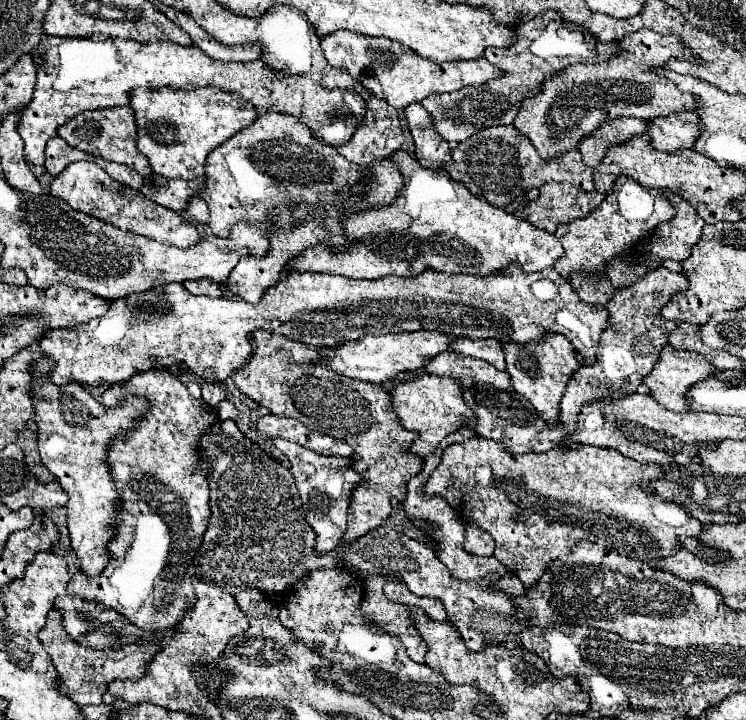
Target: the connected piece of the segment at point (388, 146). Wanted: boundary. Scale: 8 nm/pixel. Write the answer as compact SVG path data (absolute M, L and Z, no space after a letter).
M371 97L371 99L367 101L367 107L368 110L363 117L363 123L359 125L359 131L355 131L353 137L351 137L347 143L343 143L343 145L337 147L337 151L339 151L345 159L349 159L349 161L353 161L353 163L359 163L359 165L363 165L363 167L367 167L367 165L369 165L371 161L375 161L375 159L385 159L385 157L389 157L391 153L399 151L401 145L403 145L403 133L401 133L397 109L391 107L385 100L377 97Z

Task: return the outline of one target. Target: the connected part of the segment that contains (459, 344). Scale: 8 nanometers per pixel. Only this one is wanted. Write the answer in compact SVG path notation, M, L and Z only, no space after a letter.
M453 339L451 349L463 355L469 355L473 359L483 359L491 363L495 369L505 371L505 353L501 349L501 341L497 339L485 339L485 341L469 341L469 339Z

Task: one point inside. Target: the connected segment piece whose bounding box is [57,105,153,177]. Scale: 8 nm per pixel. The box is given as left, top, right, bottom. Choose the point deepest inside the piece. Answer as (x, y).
(110, 134)

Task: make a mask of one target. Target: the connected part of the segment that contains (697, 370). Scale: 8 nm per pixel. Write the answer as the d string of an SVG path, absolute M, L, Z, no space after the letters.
M665 347L661 353L661 359L657 361L655 369L643 379L643 383L649 387L649 395L661 403L665 409L671 411L695 411L689 401L687 401L687 391L691 385L705 381L709 377L715 377L717 369L701 355L701 353L691 353L691 351L675 351L673 347Z

